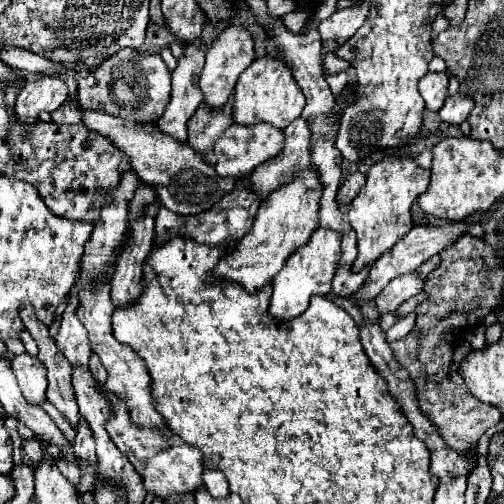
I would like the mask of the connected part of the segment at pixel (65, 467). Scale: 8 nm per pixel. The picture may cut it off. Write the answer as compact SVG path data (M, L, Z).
M58 460L56 464L58 464L58 468L60 468L60 472L62 472L62 476L64 476L66 480L70 480L72 484L80 484L80 468L78 468L78 466L66 464L66 462L62 462L62 460Z

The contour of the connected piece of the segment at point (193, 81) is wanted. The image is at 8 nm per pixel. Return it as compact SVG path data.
M186 46L184 56L178 60L172 72L172 98L164 116L156 122L160 132L172 136L176 142L186 142L186 122L196 112L202 102L202 92L198 88L198 76L204 66L204 52Z

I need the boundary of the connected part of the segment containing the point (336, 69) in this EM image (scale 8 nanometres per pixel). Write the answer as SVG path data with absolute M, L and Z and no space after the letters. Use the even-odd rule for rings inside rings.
M326 52L324 54L324 70L334 76L334 74L340 74L340 72L346 72L348 70L348 62L344 58L338 58L336 52Z

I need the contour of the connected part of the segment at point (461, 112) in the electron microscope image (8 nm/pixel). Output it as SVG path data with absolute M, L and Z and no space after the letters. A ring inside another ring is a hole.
M454 94L450 98L446 98L444 106L440 108L438 116L442 122L448 122L448 124L462 124L468 114L472 110L472 98L468 96L462 96L462 94Z

